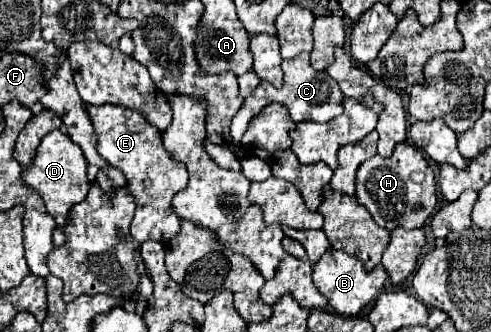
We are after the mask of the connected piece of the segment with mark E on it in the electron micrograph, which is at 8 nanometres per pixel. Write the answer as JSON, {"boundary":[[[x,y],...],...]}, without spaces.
{"boundary":[[[88,104],[88,114],[96,130],[98,154],[126,176],[124,188],[134,196],[136,212],[130,224],[132,238],[140,244],[146,240],[168,242],[180,232],[180,218],[172,210],[172,198],[188,186],[186,166],[172,160],[172,156],[162,146],[160,132],[144,118],[142,112],[116,104]]]}

